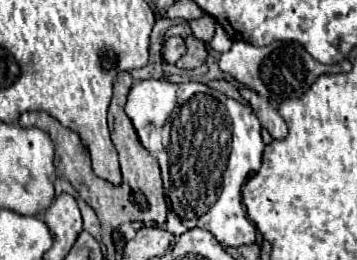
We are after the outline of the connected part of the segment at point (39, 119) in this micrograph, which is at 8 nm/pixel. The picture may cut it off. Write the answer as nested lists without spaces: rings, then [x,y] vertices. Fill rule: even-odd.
[[[120,72],[114,82],[114,96],[112,96],[112,102],[108,108],[110,136],[120,154],[120,166],[122,166],[122,178],[124,178],[120,186],[108,186],[108,182],[102,182],[98,176],[94,176],[90,158],[88,158],[88,150],[80,144],[76,132],[72,132],[70,128],[64,128],[56,118],[52,118],[46,112],[28,112],[22,116],[24,126],[36,126],[50,134],[54,148],[56,148],[56,158],[54,158],[56,170],[60,172],[60,176],[64,176],[74,186],[74,190],[78,190],[80,198],[98,214],[100,224],[104,228],[112,228],[112,230],[118,228],[120,224],[132,222],[132,220],[156,222],[158,226],[162,226],[166,222],[166,214],[168,214],[158,162],[152,154],[144,154],[148,150],[144,150],[144,146],[140,144],[138,134],[136,134],[130,118],[124,112],[124,104],[126,104],[130,86],[132,86],[132,76],[128,72]]]

